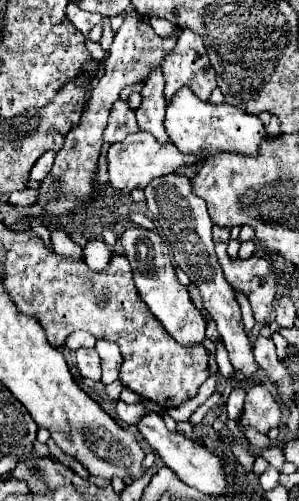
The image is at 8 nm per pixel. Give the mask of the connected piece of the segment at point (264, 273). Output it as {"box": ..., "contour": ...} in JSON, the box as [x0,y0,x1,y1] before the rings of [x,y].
{"box":[212,227,282,323],"contour":[[[212,227],[212,237],[214,237],[214,243],[216,243],[216,255],[218,255],[218,261],[222,265],[222,271],[228,279],[228,283],[234,287],[234,291],[240,291],[248,297],[250,301],[250,307],[254,311],[254,319],[256,323],[266,323],[268,321],[268,307],[272,305],[274,297],[276,297],[276,291],[280,287],[280,277],[282,273],[276,273],[272,271],[272,265],[264,259],[264,257],[250,257],[246,261],[240,261],[240,259],[230,259],[228,253],[226,253],[226,245],[230,241],[230,231],[228,229],[222,229],[222,227]]]}

